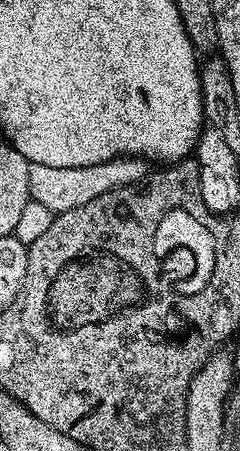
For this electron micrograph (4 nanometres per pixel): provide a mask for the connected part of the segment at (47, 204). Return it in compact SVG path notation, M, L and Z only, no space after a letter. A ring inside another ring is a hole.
M132 157L116 158L110 162L103 164L95 164L87 168L51 168L47 164L29 163L29 171L27 172L27 184L29 185L29 196L34 203L37 202L45 210L50 210L50 215L56 216L63 212L71 212L71 208L83 208L87 204L91 204L91 200L95 200L95 196L103 196L103 192L111 192L120 186L131 184L135 179L145 177L147 166L144 161L134 161Z

